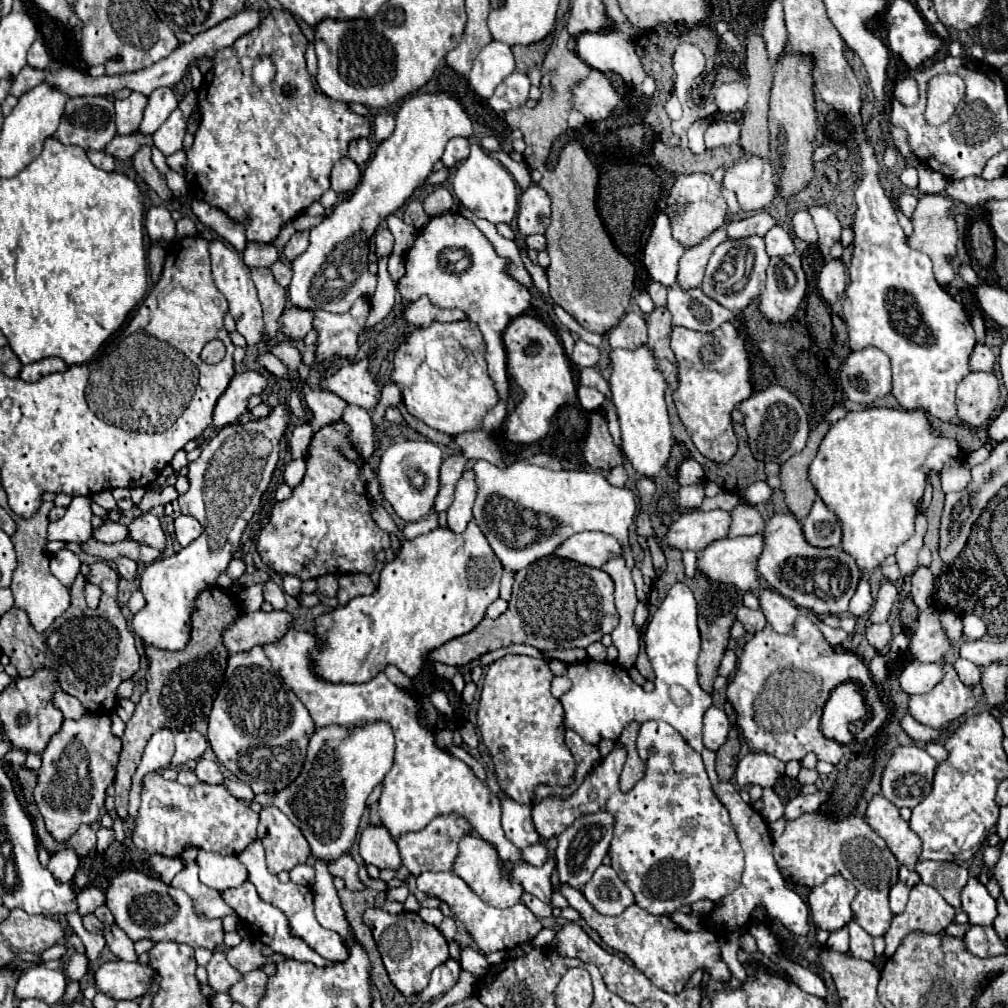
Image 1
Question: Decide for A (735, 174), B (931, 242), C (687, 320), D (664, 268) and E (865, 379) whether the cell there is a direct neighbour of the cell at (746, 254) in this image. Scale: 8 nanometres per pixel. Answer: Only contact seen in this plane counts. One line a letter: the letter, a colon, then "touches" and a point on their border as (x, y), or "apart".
A: apart
B: apart
C: touches (716, 300)
D: apart
E: apart

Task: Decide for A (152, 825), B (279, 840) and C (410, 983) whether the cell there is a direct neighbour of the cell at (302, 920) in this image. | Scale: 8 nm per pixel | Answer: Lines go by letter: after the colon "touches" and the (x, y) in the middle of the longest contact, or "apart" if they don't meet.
A: touches (245, 847)
B: touches (264, 856)
C: apart

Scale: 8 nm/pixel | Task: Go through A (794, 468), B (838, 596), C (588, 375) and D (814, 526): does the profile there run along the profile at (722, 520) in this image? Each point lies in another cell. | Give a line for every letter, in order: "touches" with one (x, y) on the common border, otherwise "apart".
A: apart
B: apart
C: apart
D: apart

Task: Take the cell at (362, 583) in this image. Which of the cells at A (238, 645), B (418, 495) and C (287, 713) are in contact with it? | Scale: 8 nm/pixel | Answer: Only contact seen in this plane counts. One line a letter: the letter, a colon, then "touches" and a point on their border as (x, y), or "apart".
A: apart
B: apart
C: apart

